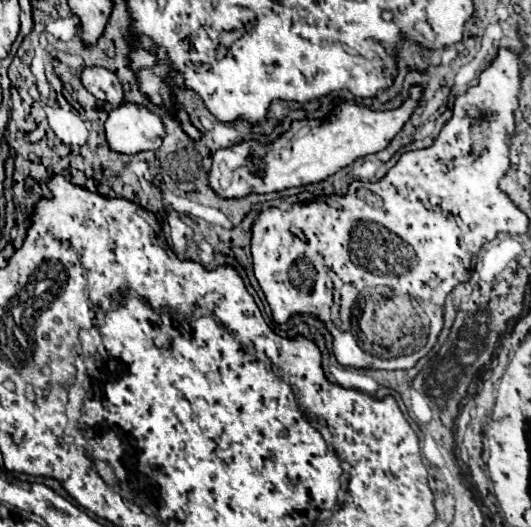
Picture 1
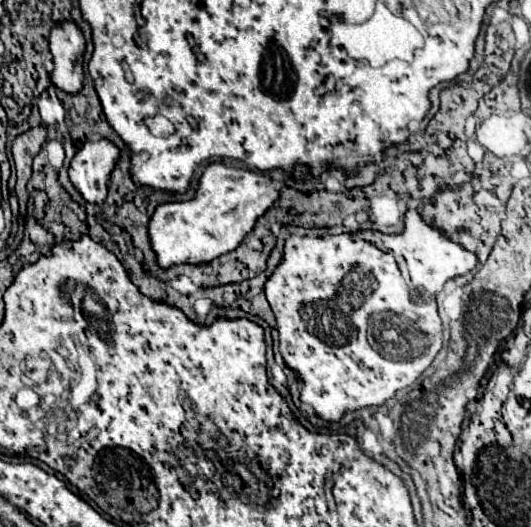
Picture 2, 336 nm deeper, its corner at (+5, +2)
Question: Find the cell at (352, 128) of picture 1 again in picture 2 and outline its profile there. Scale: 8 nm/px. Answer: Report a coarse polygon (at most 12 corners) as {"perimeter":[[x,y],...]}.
{"perimeter":[[209,163],[193,199],[163,203],[159,267],[237,249],[277,199],[269,175]]}

